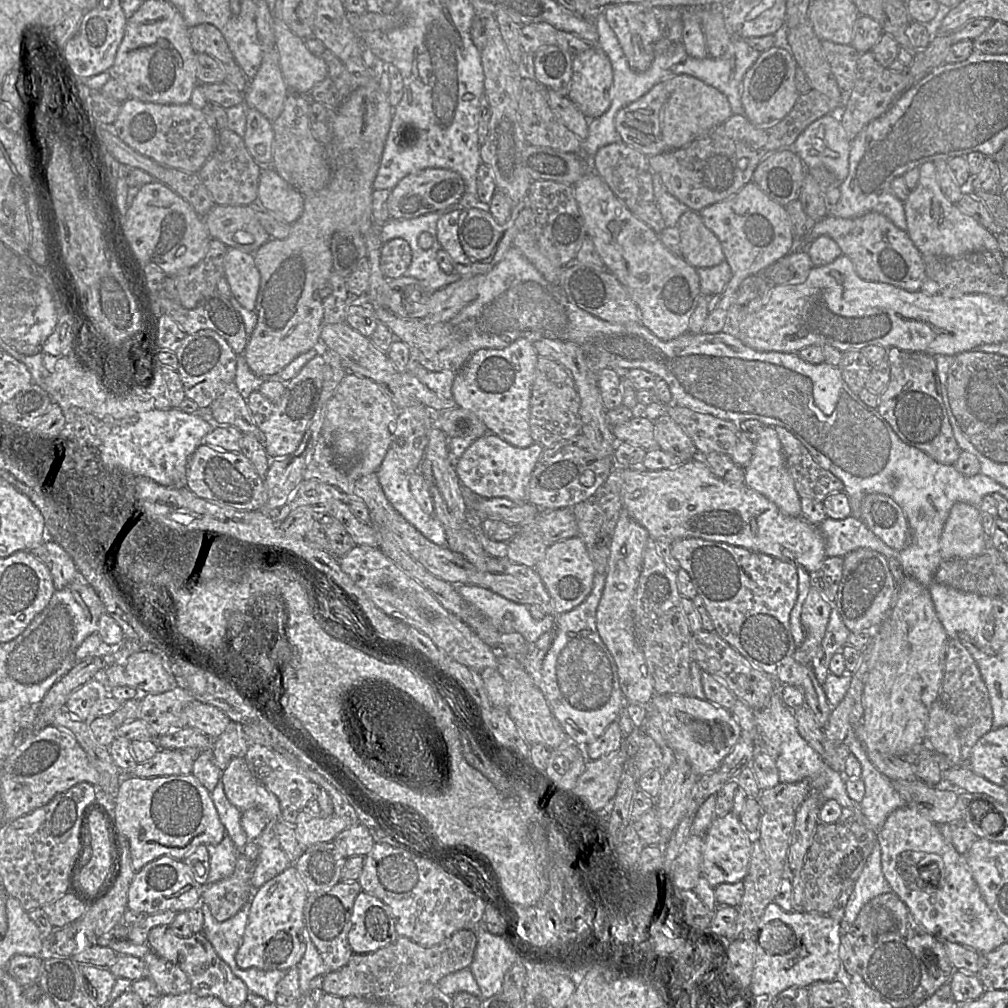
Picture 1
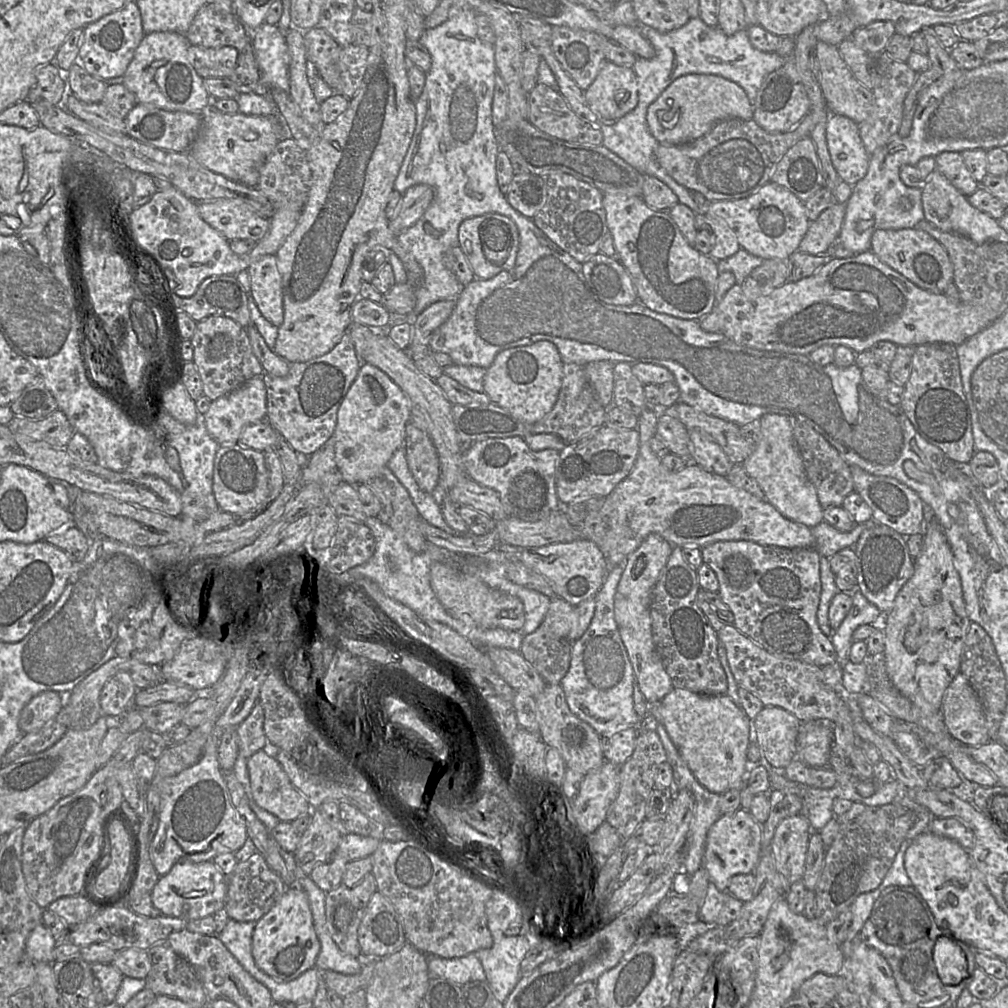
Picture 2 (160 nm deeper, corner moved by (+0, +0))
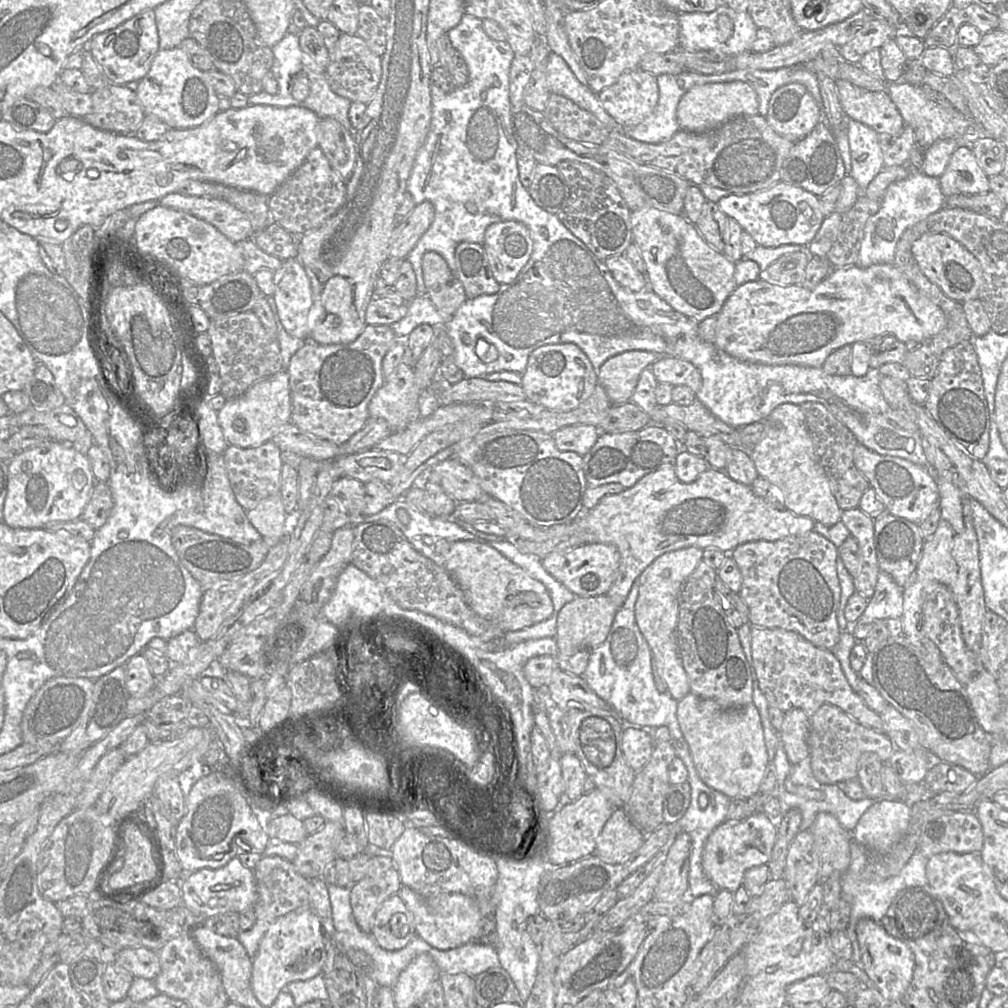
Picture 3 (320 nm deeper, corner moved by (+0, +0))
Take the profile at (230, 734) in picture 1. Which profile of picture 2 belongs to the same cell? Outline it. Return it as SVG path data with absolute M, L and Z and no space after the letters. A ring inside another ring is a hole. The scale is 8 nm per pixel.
M257 702L248 717L237 726L239 756L250 758L268 745L263 725L264 710Z

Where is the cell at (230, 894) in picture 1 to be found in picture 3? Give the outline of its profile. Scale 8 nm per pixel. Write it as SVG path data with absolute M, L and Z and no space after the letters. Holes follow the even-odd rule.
M263 856L254 867L253 873L258 893L253 907L257 920L273 923L290 912L311 909L310 880L299 874L293 863L279 856Z

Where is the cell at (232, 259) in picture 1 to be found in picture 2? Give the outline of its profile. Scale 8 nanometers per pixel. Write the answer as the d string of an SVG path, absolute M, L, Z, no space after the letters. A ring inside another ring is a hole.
M267 255L253 262L247 269L250 295L261 314L276 327L284 320L281 276L275 255Z

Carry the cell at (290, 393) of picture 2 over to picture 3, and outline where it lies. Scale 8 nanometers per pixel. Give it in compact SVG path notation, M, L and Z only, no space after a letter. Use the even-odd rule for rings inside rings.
M366 325L356 340L349 344L321 345L306 341L291 358L286 372L291 395L290 423L319 439L342 445L363 428L369 417L368 405L384 383L382 362L399 340L389 325Z

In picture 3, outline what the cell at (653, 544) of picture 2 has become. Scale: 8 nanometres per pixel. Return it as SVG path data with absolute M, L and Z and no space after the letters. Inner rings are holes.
M688 547L664 553L656 558L637 579L635 620L651 650L656 670L666 683L668 694L677 701L691 692L676 640L678 598L685 580L703 560L703 551L697 547Z

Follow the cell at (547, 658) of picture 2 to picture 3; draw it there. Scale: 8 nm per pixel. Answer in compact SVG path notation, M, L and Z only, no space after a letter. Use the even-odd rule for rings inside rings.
M607 595L576 596L572 601L566 603L558 613L554 636L557 644L557 652L554 657L558 669L576 676L582 676L587 668L590 652L607 638L619 608Z

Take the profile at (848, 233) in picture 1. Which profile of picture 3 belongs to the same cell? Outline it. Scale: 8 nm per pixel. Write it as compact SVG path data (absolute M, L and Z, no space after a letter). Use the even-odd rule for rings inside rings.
M926 233L913 243L911 251L921 272L947 297L958 302L979 298L983 285L981 265L959 242L943 233Z

